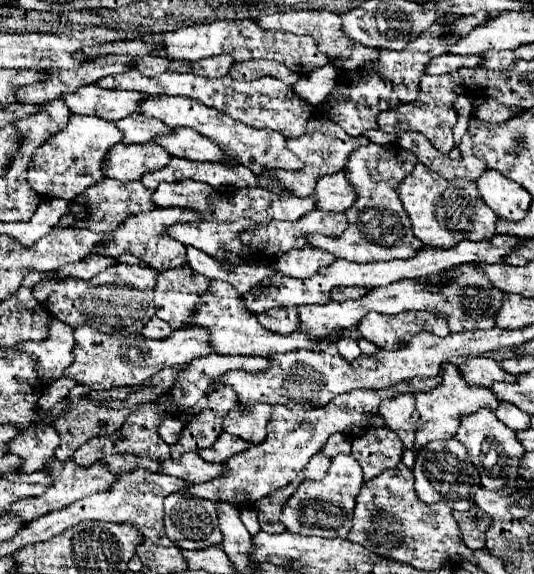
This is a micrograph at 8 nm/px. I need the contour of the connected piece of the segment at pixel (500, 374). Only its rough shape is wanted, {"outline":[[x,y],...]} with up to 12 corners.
{"outline":[[472,357],[460,365],[470,385],[490,387],[516,381],[490,357]]}

